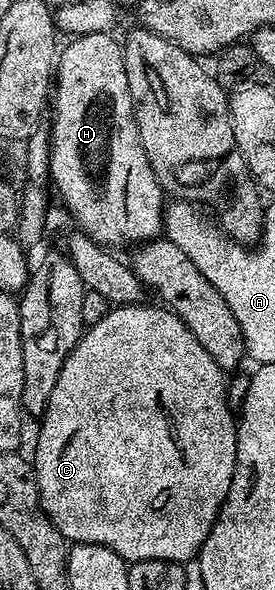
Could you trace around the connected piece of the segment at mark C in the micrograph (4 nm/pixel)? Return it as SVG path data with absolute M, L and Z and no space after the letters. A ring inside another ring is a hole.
M113 306L106 317L91 324L81 335L78 345L74 345L70 357L66 357L66 365L62 365L62 373L58 373L58 385L54 385L54 393L50 393L50 401L39 420L41 423L40 432L36 435L34 470L41 507L69 544L102 545L107 550L118 553L121 560L132 563L143 559L165 559L185 564L199 556L200 546L206 541L226 501L226 493L230 493L230 481L234 477L236 464L236 419L228 407L225 372L220 370L214 357L210 357L210 353L206 353L206 349L198 345L198 337L194 337L194 333L190 333L183 321L167 307L148 306Z

